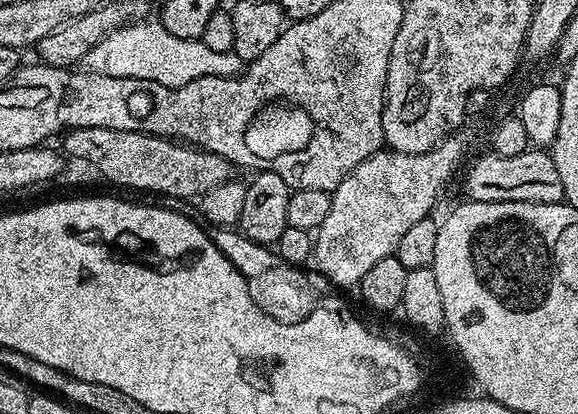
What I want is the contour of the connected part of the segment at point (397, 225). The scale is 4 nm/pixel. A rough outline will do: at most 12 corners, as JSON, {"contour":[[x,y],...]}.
{"contour":[[381,151],[331,190],[314,265],[333,286],[395,254],[464,157]]}

